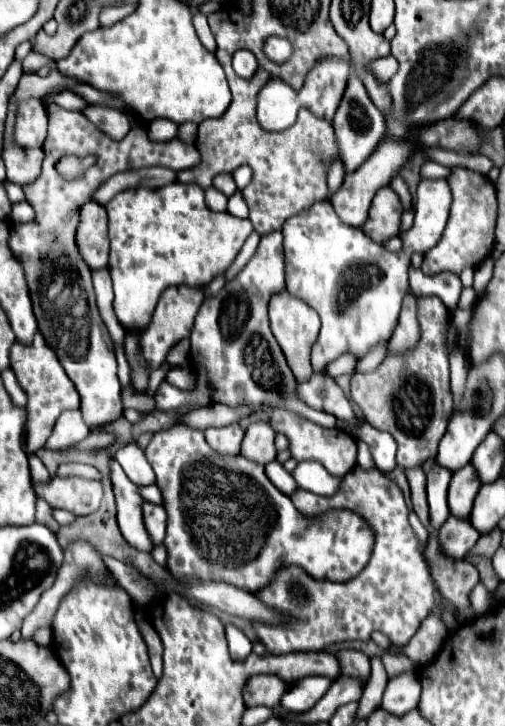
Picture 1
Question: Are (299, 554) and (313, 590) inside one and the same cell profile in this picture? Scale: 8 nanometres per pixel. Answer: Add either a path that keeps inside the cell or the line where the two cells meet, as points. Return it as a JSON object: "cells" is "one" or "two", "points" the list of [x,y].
{"cells":"two","points":[[277,573],[281,568],[297,567],[302,568],[303,572],[306,572],[307,576],[311,577],[311,580],[340,582]]}

